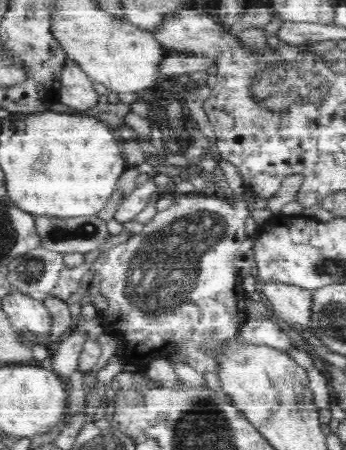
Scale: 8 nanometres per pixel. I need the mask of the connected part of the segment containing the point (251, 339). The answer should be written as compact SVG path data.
M248 318L239 334L247 346L268 346L282 352L295 347L288 335L270 318Z

